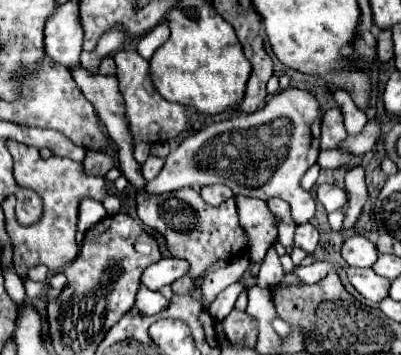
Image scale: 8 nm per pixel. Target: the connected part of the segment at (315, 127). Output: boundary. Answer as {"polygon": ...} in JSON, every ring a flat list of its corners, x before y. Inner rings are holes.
{"polygon":[[284,89,274,95,262,111,212,123,186,137,166,157,164,169,148,181,148,193,168,193,182,187,204,187,222,183,236,195,270,199,280,197,292,205,296,223,308,223,314,215,314,199,300,189,300,177,312,167,320,153,322,107,310,91],[250,141,266,141,250,151]]}

